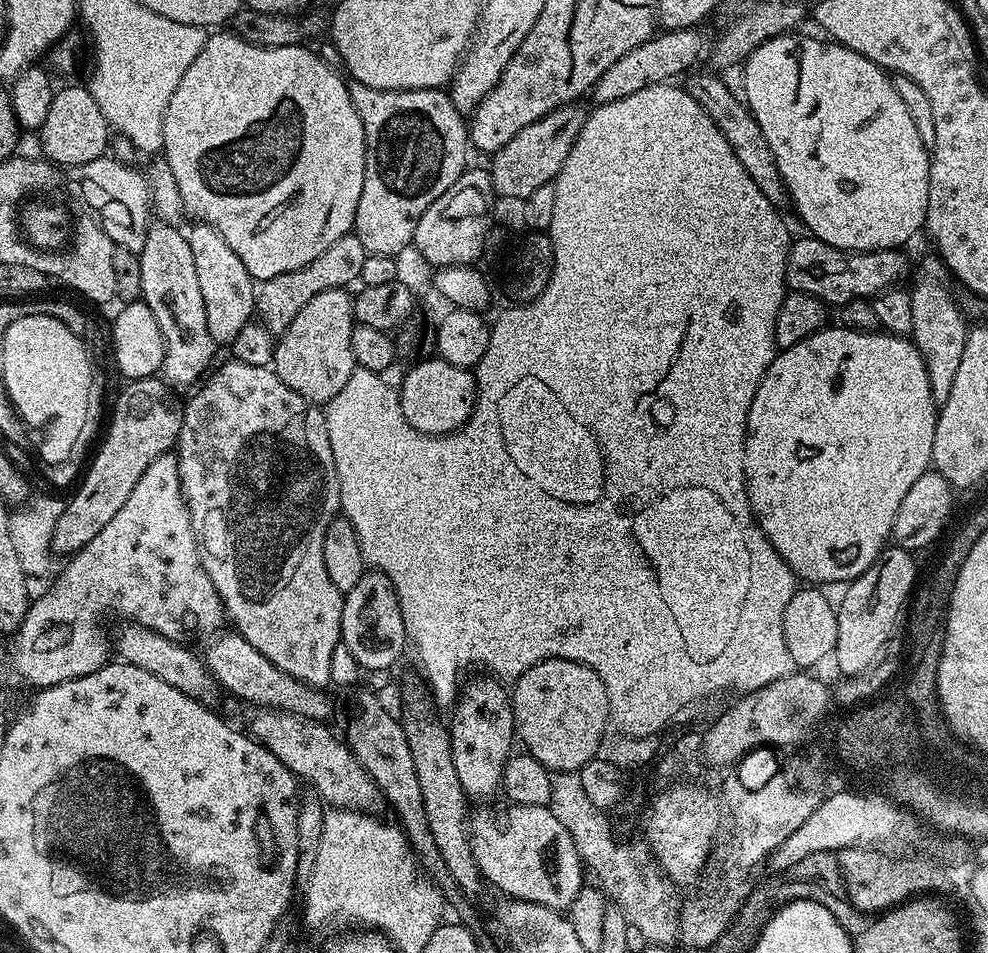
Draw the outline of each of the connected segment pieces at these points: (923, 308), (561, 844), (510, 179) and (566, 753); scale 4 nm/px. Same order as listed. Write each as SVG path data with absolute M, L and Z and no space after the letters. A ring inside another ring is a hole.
M932 256L921 262L920 269L916 272L916 281L910 285L914 306L914 326L910 339L926 366L926 374L930 378L930 394L939 406L946 402L946 398L950 398L950 389L954 387L954 374L962 363L962 350L966 350L970 324L964 321L964 312L960 309L959 302L952 297L952 288L948 285L948 267L943 260Z
M509 803L508 808L500 808L497 812L475 813L470 824L472 834L472 849L485 881L492 884L505 897L513 900L525 900L540 906L550 907L558 913L563 913L578 898L578 890L585 887L585 865L580 858L574 838L558 818L554 818L551 807L522 806Z
M573 102L555 108L538 122L526 126L526 130L518 130L518 134L514 134L514 138L510 138L506 146L494 153L491 157L490 171L492 188L497 197L524 200L530 194L534 194L538 186L546 186L555 181L584 125L586 112L585 109L580 109L580 106L579 103Z
M557 656L530 666L511 689L515 735L533 756L553 773L579 773L586 762L597 759L604 727L609 727L608 695L593 668Z

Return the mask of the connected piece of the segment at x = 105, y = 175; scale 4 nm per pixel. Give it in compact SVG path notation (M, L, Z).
M108 154L73 167L71 172L76 179L75 191L79 199L100 221L102 230L112 240L113 245L138 254L146 242L149 227L154 220L152 195L148 193L145 173L141 169L139 172L136 166L123 164L121 160Z

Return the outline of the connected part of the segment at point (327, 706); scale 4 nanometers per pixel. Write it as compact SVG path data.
M235 630L217 631L207 637L208 645L202 651L204 665L208 667L212 677L221 689L225 688L232 696L245 700L248 704L256 704L257 709L275 708L278 712L298 714L302 718L310 718L321 722L327 721L332 712L332 704L328 701L328 692L317 690L308 684L298 682L298 678L290 678L266 654L258 654L246 638L242 638Z

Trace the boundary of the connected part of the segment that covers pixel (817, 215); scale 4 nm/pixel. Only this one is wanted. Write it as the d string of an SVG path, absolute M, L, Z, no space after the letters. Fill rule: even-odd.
M785 34L783 36L772 36L766 42L762 42L756 49L750 53L747 60L742 65L744 71L744 92L742 91L742 99L752 111L752 117L758 122L758 126L762 126L762 134L766 134L766 142L770 146L770 150L774 154L774 162L778 162L778 174L782 174L782 178L788 187L791 207L796 207L798 215L804 219L804 224L808 227L807 231L816 239L826 242L830 246L840 248L843 252L880 252L883 248L899 249L900 244L904 244L916 231L924 228L924 217L928 215L928 162L930 159L929 149L922 146L922 138L918 138L918 130L914 127L914 121L910 118L910 114L906 111L906 102L902 102L902 98L898 94L898 90L894 90L892 85L892 76L885 69L880 68L873 60L866 58L862 54L858 54L854 50L845 48L843 44L829 42L827 39L815 40L812 36L796 36L800 34Z

